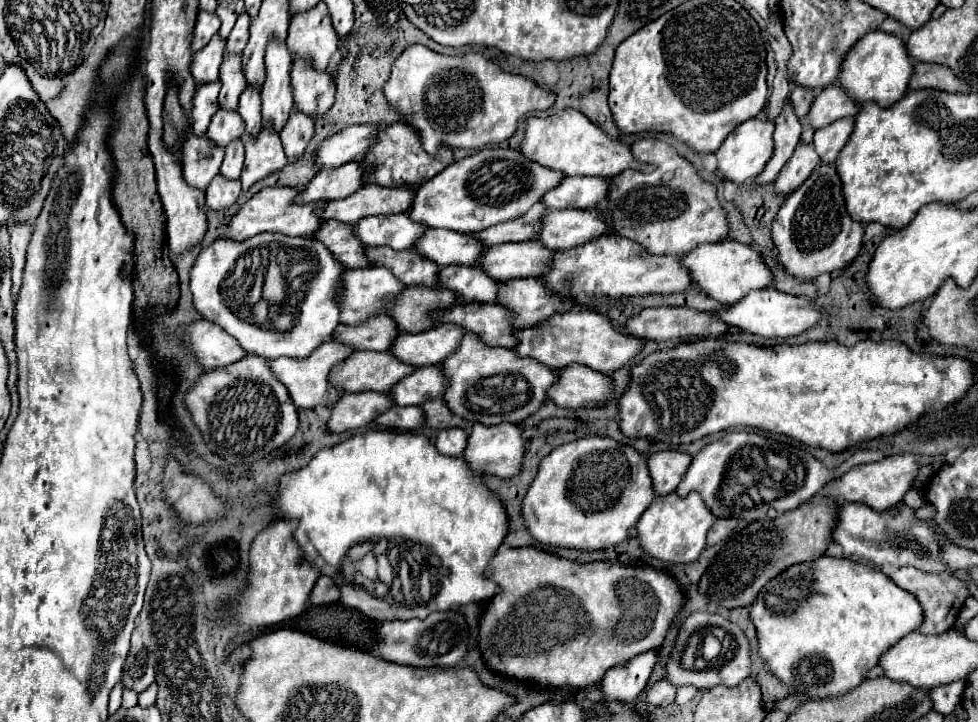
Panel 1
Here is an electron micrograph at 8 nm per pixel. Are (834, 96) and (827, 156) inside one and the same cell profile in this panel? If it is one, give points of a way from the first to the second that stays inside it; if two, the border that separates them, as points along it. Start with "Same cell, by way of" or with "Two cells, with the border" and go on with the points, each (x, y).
Two cells, with the border (815, 131), (829, 126), (832, 122), (836, 122), (836, 120), (841, 120), (848, 116), (855, 117)

